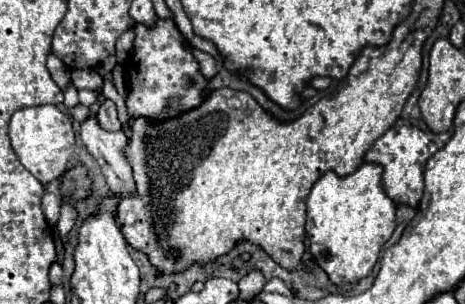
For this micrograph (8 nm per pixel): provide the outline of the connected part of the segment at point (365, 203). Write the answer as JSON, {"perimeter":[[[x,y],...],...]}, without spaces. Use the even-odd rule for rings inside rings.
{"perimeter":[[[364,162],[356,172],[348,176],[338,176],[336,172],[326,172],[314,186],[306,200],[306,234],[310,236],[310,250],[316,256],[316,266],[322,268],[334,284],[348,284],[366,278],[396,228],[396,204],[382,188],[382,166],[374,162]]]}

